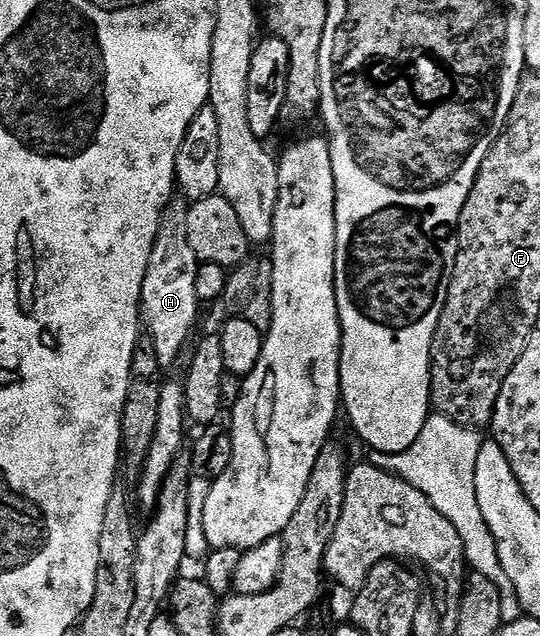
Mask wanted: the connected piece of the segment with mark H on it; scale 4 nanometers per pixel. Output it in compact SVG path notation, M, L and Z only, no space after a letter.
M165 214L140 290L142 319L146 324L146 335L152 338L150 351L161 368L170 366L179 357L180 350L196 323L198 304L194 293L194 277L197 266L195 255L186 241L183 218L179 214Z

